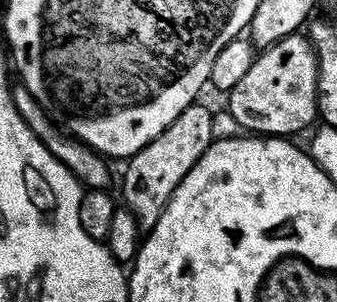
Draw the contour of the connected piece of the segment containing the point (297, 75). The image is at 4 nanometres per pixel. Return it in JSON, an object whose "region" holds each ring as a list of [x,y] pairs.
{"region":[[[298,32],[296,34],[287,35],[286,38],[279,40],[273,46],[264,47],[264,49],[254,57],[251,68],[247,68],[247,76],[243,76],[243,80],[239,80],[239,84],[235,84],[235,88],[228,91],[227,98],[229,98],[227,113],[236,120],[238,127],[240,127],[242,131],[252,132],[257,136],[297,136],[293,134],[299,133],[300,130],[307,129],[306,131],[308,131],[319,118],[317,112],[317,56],[313,52],[312,42],[309,41],[304,33]]]}

